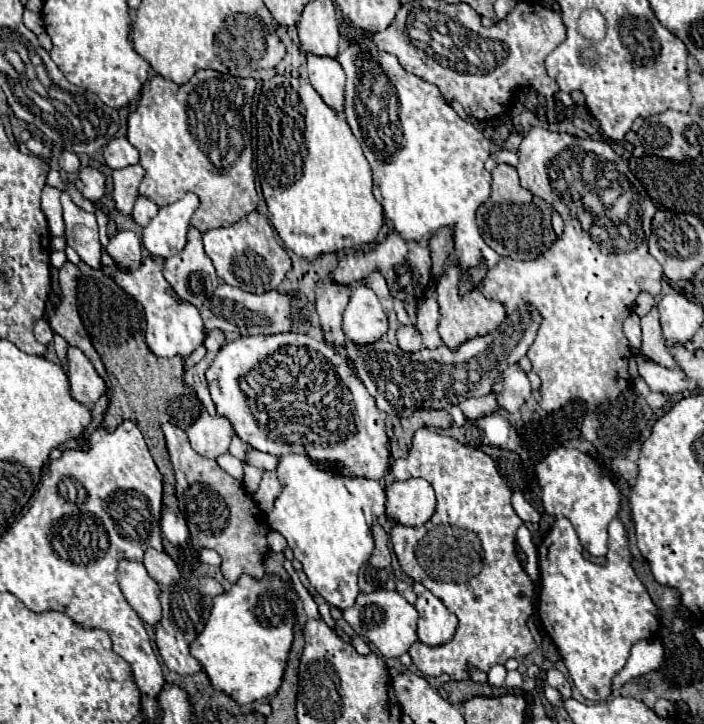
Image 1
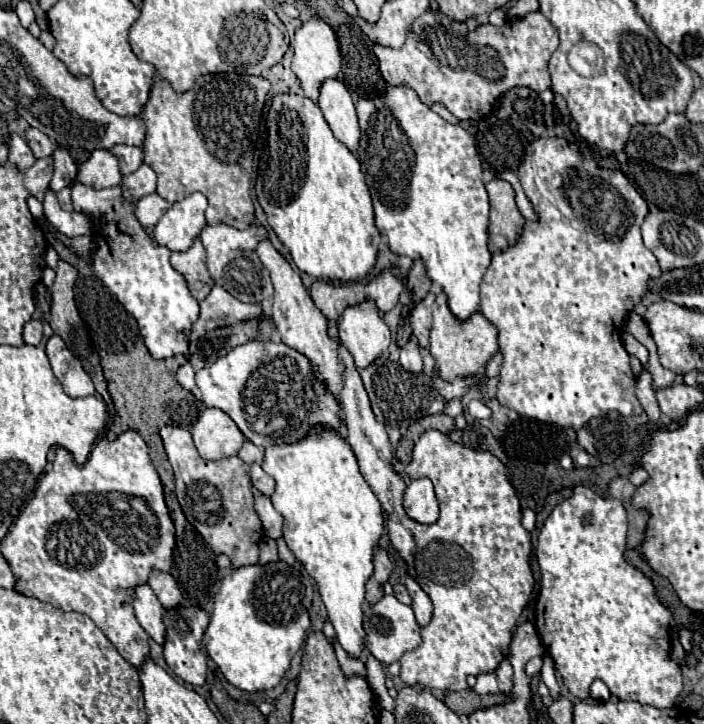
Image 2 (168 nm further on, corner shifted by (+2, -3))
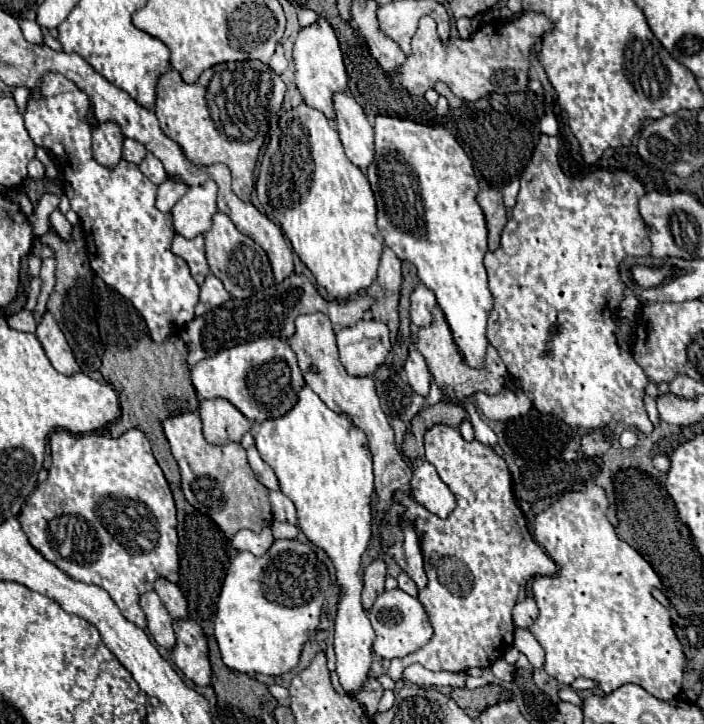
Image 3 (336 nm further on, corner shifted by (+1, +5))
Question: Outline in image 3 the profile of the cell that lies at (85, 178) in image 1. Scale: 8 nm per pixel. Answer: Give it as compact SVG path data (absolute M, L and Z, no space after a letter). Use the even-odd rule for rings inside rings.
M105 123L99 125L93 131L93 159L107 167L113 169L121 161L121 151L123 151L123 135L115 123Z

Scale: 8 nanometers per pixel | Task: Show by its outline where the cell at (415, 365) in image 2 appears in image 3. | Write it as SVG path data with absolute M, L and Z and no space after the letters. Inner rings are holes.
M415 347L409 349L407 361L405 361L405 371L407 371L407 379L409 379L411 387L413 387L413 391L427 397L427 393L429 393L429 377L431 375L429 375L429 367L427 367L423 355Z

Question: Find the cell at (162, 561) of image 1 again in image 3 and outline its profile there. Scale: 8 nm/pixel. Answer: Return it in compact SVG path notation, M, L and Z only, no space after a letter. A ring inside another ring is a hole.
M159 577L155 581L155 593L161 597L161 601L167 607L171 617L175 617L175 619L185 619L187 617L187 601L185 601L181 589L175 583Z

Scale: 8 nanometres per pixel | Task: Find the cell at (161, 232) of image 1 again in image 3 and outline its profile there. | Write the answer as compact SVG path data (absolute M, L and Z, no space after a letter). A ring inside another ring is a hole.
M211 181L189 187L189 191L171 209L175 233L193 239L211 227L211 217L217 213L217 187Z

